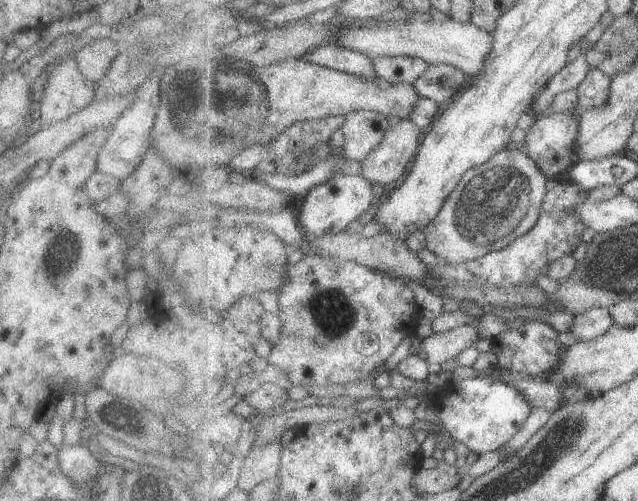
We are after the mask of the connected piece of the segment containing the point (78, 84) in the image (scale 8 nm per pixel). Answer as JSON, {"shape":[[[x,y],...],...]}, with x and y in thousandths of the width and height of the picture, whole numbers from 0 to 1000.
{"shape":[[[116,108],[102,112],[74,152],[61,218],[67,251],[105,238],[147,196],[150,164],[129,148]]]}

